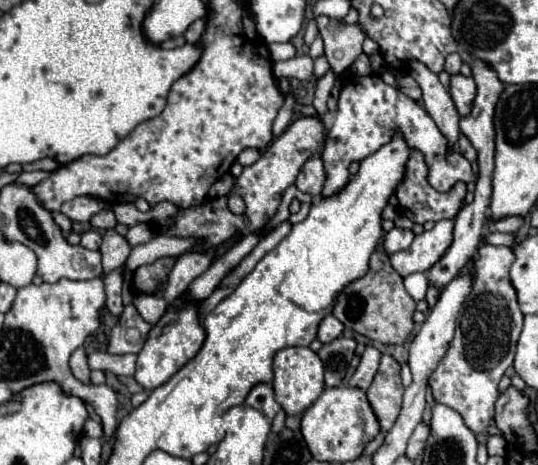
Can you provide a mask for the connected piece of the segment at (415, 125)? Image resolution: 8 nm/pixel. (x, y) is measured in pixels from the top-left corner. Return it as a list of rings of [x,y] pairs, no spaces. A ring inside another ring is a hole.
[[[351,76],[339,94],[335,124],[329,130],[323,148],[323,162],[327,170],[327,180],[323,188],[323,198],[335,196],[349,182],[349,164],[361,162],[363,158],[377,152],[383,144],[391,142],[391,138],[401,132],[407,146],[419,150],[425,156],[429,174],[427,182],[439,190],[447,192],[455,182],[475,182],[475,174],[471,164],[459,154],[447,154],[447,140],[431,120],[431,116],[409,96],[399,92],[397,88],[385,84],[379,76]]]

